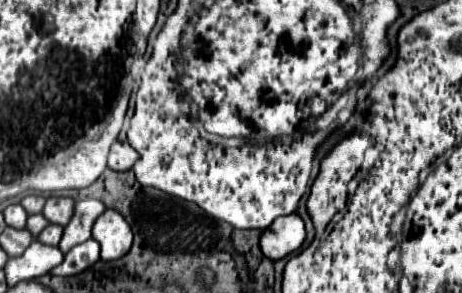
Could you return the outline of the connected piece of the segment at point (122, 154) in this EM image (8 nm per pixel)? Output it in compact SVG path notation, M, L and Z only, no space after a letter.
M115 142L109 152L109 168L119 170L119 172L131 170L137 158L139 154L127 142Z

